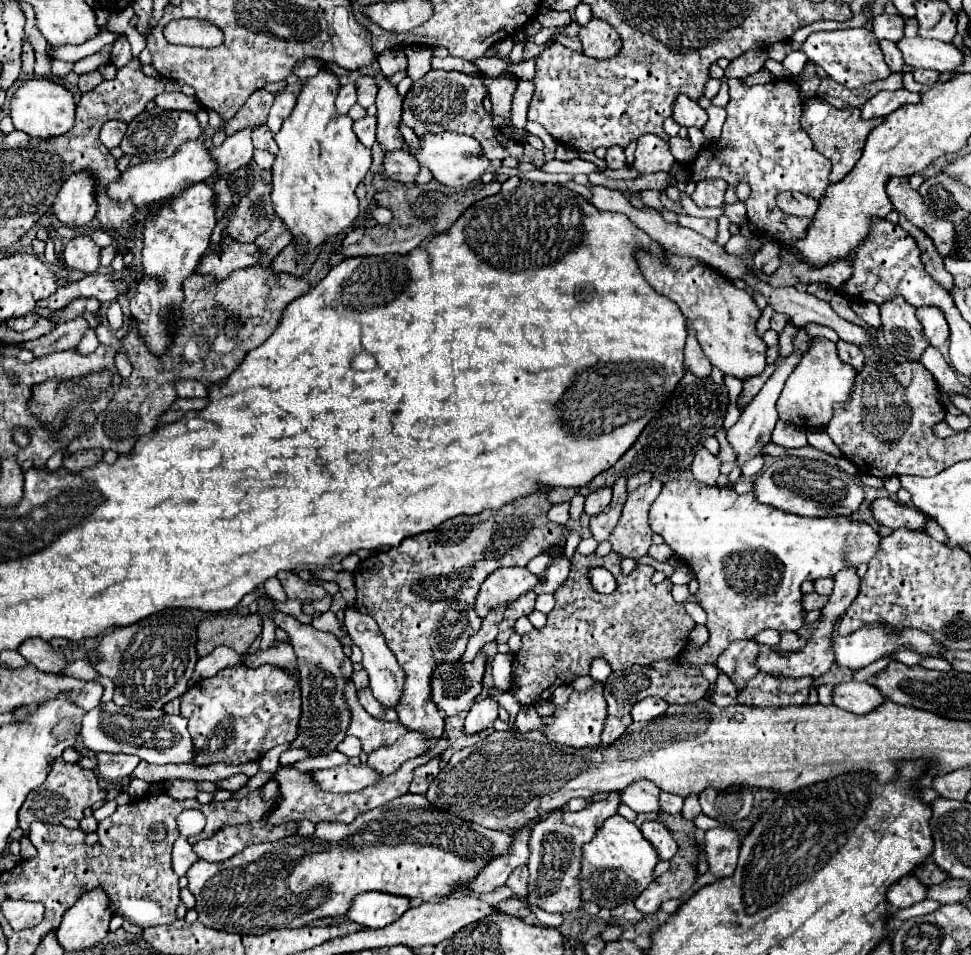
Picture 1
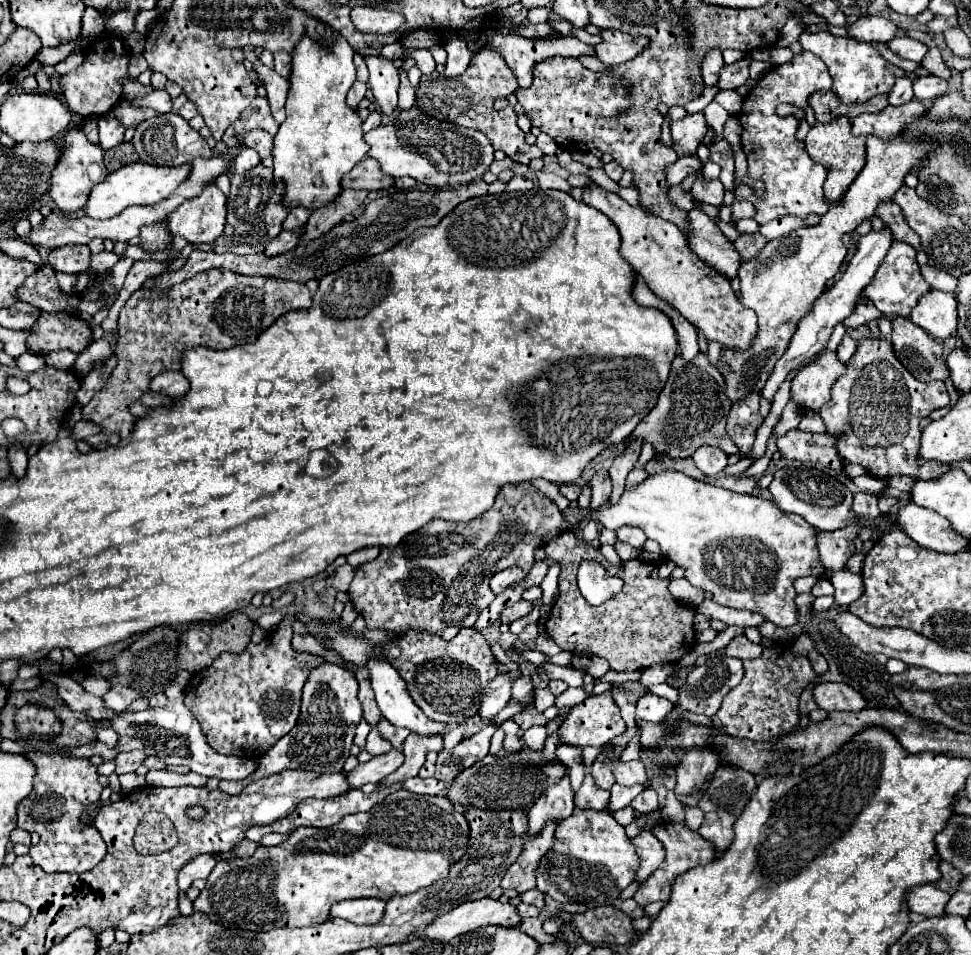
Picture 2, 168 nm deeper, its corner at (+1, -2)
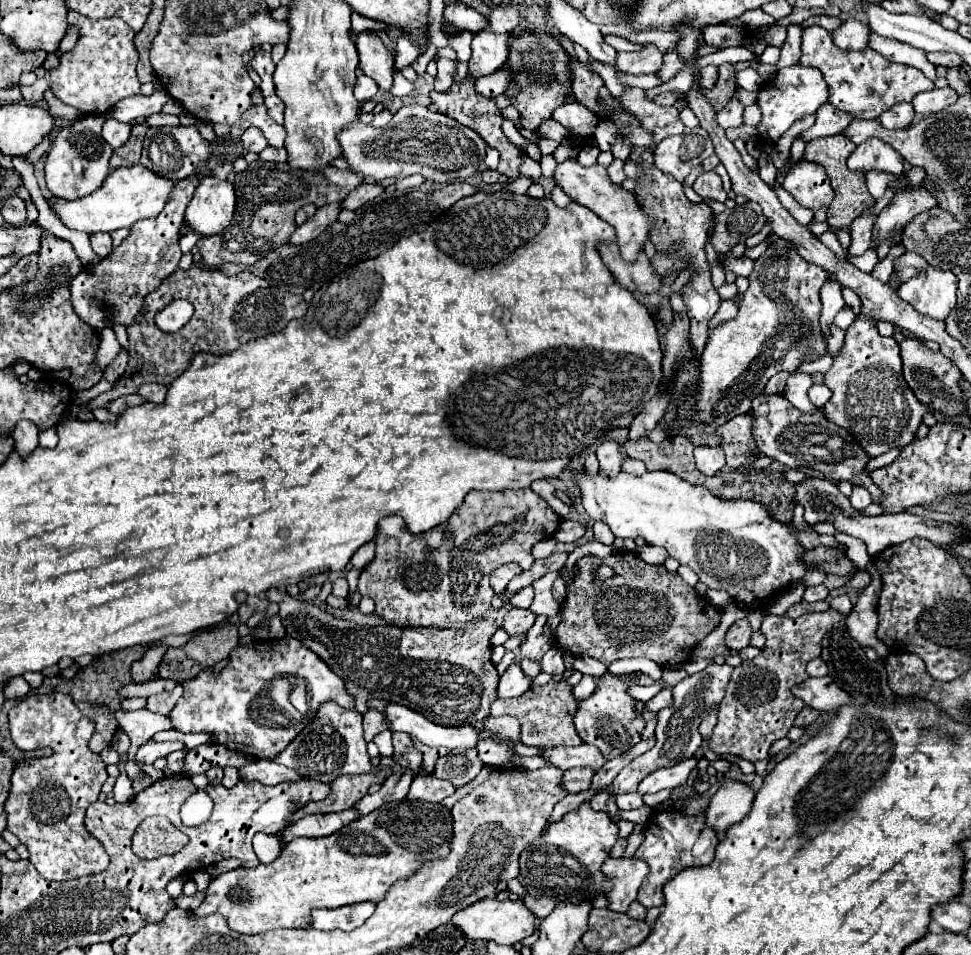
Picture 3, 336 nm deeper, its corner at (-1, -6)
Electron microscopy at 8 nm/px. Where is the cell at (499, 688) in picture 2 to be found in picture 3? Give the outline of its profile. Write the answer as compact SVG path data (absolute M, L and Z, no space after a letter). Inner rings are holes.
M512 663L506 673L500 677L498 683L498 697L500 699L510 699L510 697L518 697L524 691L528 691L532 685L532 677L524 675L520 663Z

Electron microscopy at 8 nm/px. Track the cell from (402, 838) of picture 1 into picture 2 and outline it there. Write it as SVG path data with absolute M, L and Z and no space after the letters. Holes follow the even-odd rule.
M400 789L366 813L352 813L342 817L330 829L300 827L282 845L258 847L256 853L246 861L218 861L206 879L206 889L202 889L194 901L194 907L224 927L248 931L320 925L330 919L330 909L338 901L358 897L378 897L388 901L394 895L410 895L436 883L438 879L448 877L450 865L464 859L468 851L468 831L468 821L448 803L446 797L414 795L406 789ZM268 895L274 895L278 903L268 903Z

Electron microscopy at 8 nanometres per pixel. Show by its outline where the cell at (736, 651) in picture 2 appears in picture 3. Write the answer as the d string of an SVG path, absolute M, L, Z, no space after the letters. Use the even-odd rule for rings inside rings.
M740 619L736 621L728 633L726 633L726 645L734 651L740 651L744 647L750 645L750 635L752 635L752 629L750 629L750 623L748 619Z

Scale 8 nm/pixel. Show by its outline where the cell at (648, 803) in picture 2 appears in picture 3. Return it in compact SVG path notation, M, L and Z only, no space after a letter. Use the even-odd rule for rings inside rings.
M624 793L624 795L616 795L616 805L618 805L618 809L638 809L638 807L642 807L644 803L642 803L642 795L638 795L638 793Z

